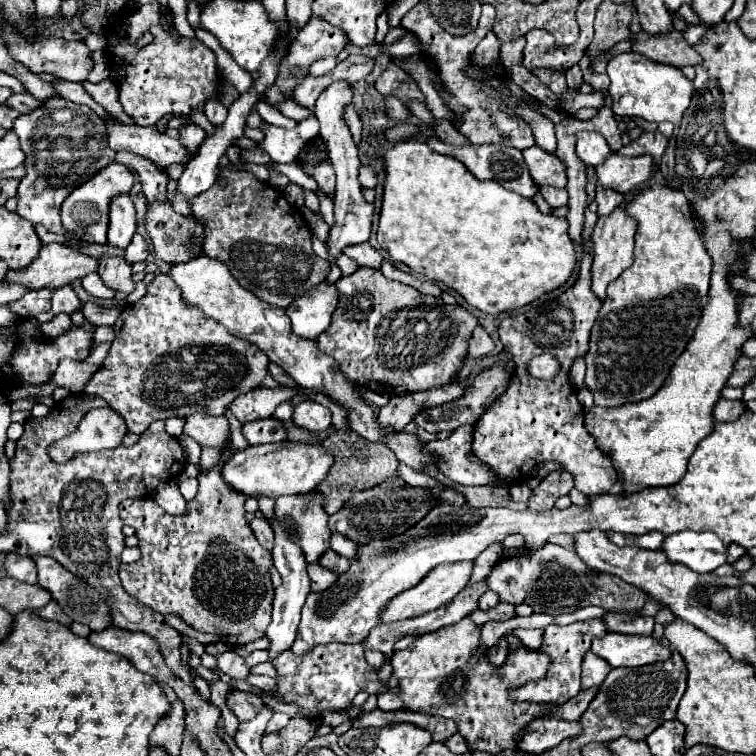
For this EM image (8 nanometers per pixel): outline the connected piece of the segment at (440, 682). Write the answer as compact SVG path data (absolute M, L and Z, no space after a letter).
M462 618L454 626L440 628L432 634L422 634L416 638L406 650L396 650L392 660L392 676L398 678L398 696L404 702L404 708L410 712L422 712L430 716L452 718L458 724L458 732L468 742L468 750L480 750L488 754L498 754L506 748L516 748L516 738L524 724L544 714L544 708L550 704L532 704L532 702L512 702L508 698L508 686L520 686L520 682L528 682L528 678L542 678L548 668L548 660L544 654L536 654L532 650L518 650L512 656L512 662L504 662L498 670L486 662L486 650L480 646L480 626L472 620Z

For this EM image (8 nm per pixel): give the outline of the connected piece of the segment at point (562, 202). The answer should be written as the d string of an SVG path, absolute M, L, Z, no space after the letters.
M542 186L540 188L544 200L552 206L552 208L558 208L558 206L566 206L568 202L568 194L566 190L560 190L560 188L552 188L552 186Z

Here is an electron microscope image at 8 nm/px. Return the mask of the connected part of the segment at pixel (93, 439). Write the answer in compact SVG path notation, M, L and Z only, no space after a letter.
M94 408L84 414L76 432L60 442L56 442L50 450L52 460L64 462L72 458L76 452L92 452L104 448L120 446L126 434L124 420L112 408Z

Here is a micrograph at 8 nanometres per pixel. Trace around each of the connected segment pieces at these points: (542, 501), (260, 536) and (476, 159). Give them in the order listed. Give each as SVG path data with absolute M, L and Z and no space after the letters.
M552 472L548 474L532 491L527 505L531 510L542 512L555 506L560 496L567 495L574 486L570 472Z
M254 518L254 520L250 522L250 528L252 528L256 540L258 540L266 550L272 550L272 548L274 548L274 530L272 530L272 526L270 526L264 518Z
M430 136L426 138L426 144L438 152L438 154L444 154L444 156L452 156L456 160L460 160L476 178L480 180L494 180L498 182L502 188L506 190L512 190L524 198L532 198L536 192L538 192L538 186L532 182L530 174L528 174L528 166L520 154L520 150L516 148L510 148L510 146L500 146L500 144L488 144L488 146L476 146L476 144L462 144L462 146L452 146L436 136Z

